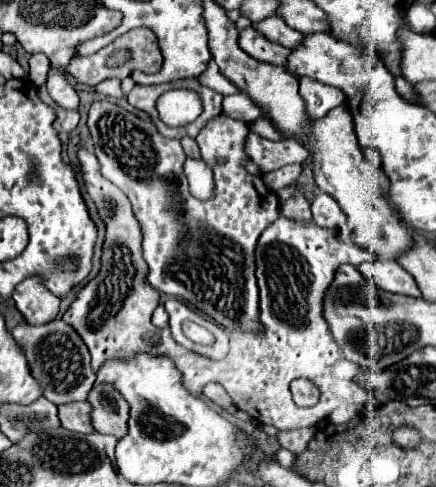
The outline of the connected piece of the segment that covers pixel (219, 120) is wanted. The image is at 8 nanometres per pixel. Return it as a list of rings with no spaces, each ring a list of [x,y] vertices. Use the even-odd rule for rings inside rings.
[[[96,101],[94,105],[90,107],[90,113],[88,113],[88,129],[90,129],[90,135],[94,139],[94,149],[96,149],[96,157],[100,161],[100,173],[112,181],[116,187],[120,187],[126,197],[130,199],[132,203],[132,209],[134,209],[134,217],[138,219],[138,225],[140,225],[140,231],[142,231],[142,251],[144,251],[144,259],[150,267],[150,273],[148,273],[148,283],[158,289],[160,293],[166,293],[166,295],[174,295],[174,297],[182,297],[184,301],[188,301],[190,305],[198,307],[202,313],[210,315],[218,325],[226,327],[226,329],[258,329],[258,323],[254,321],[256,315],[258,315],[258,285],[256,285],[256,277],[254,277],[254,249],[256,249],[256,241],[258,237],[262,235],[262,231],[272,225],[278,217],[280,217],[280,205],[278,205],[278,197],[274,197],[272,191],[264,189],[262,187],[262,195],[258,193],[256,189],[256,183],[254,183],[254,177],[246,171],[244,163],[250,161],[250,157],[246,155],[244,151],[244,143],[246,143],[246,135],[248,135],[248,125],[246,123],[240,123],[232,117],[228,117],[224,114],[220,114],[217,117],[211,119],[198,133],[198,149],[200,149],[200,157],[202,161],[210,167],[213,171],[213,177],[215,182],[215,195],[214,201],[198,201],[196,197],[190,195],[190,191],[186,189],[186,175],[182,173],[182,161],[184,161],[184,151],[182,151],[182,145],[178,139],[168,139],[164,135],[158,133],[158,129],[152,125],[152,121],[142,121],[138,119],[134,113],[128,113],[126,109],[120,109],[118,105],[112,105],[108,101]],[[218,159],[224,159],[224,164],[218,164]]]

